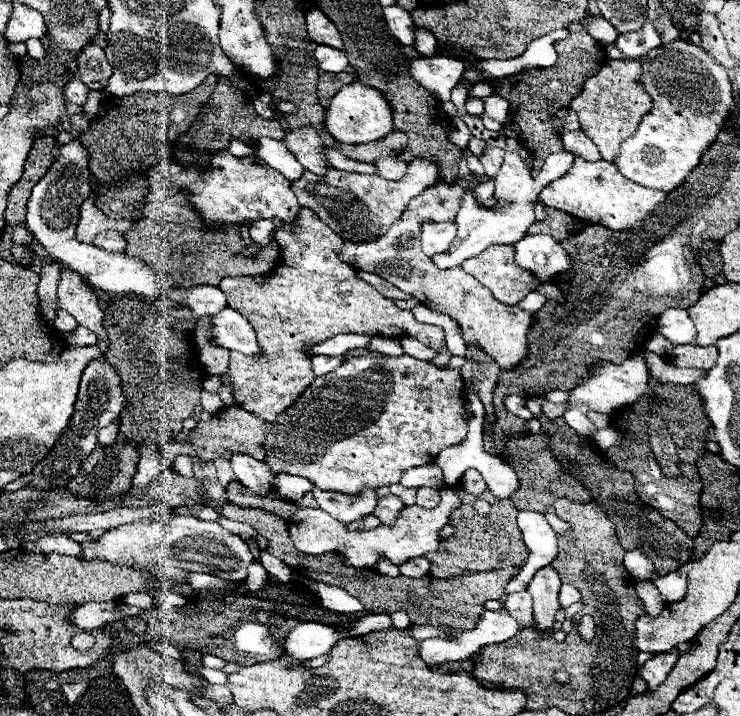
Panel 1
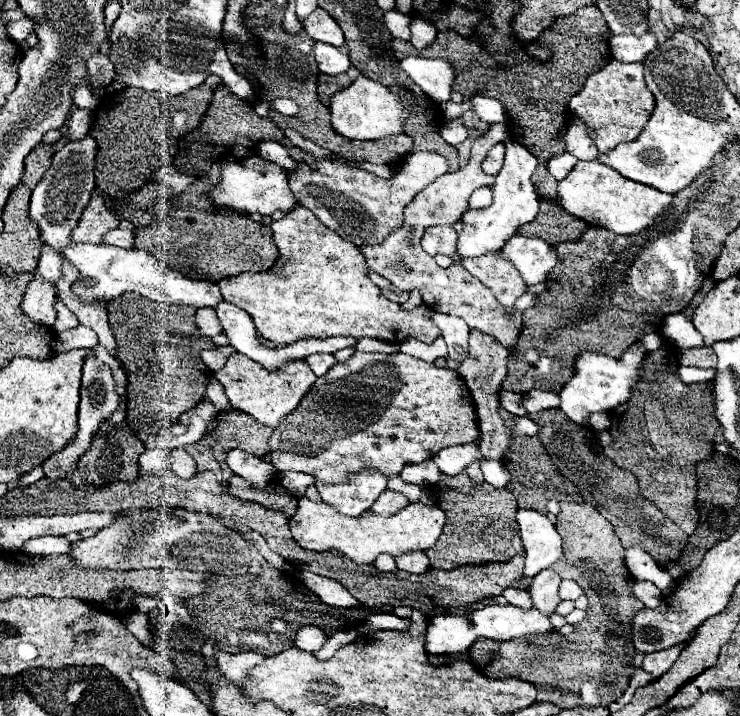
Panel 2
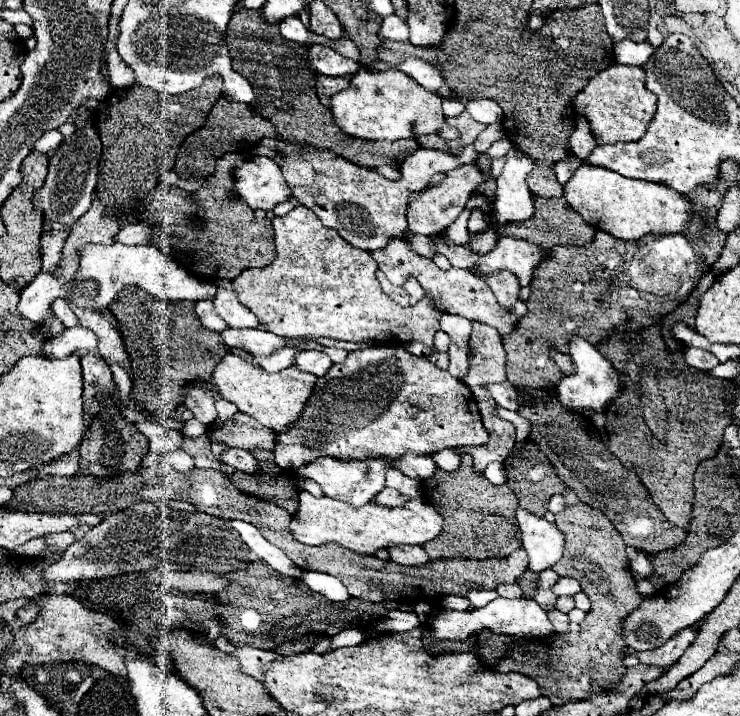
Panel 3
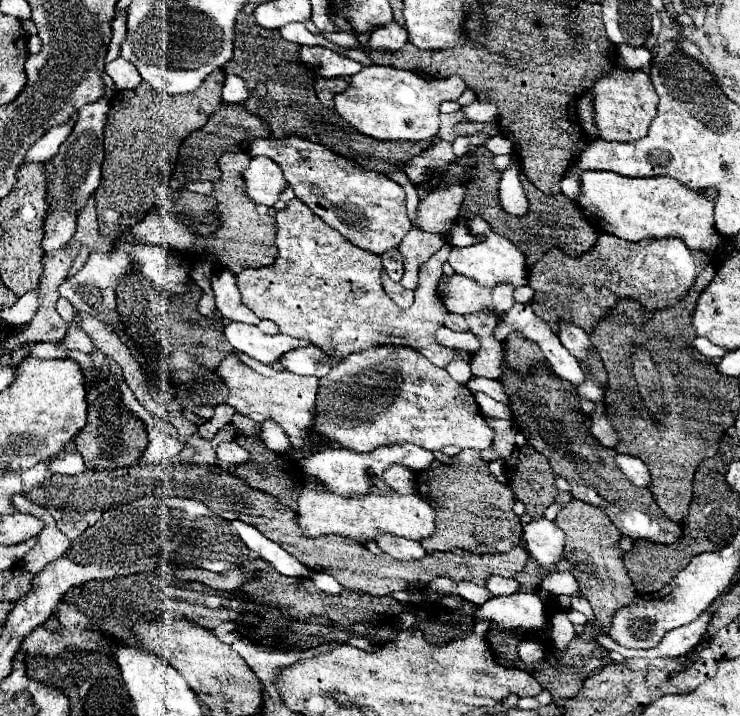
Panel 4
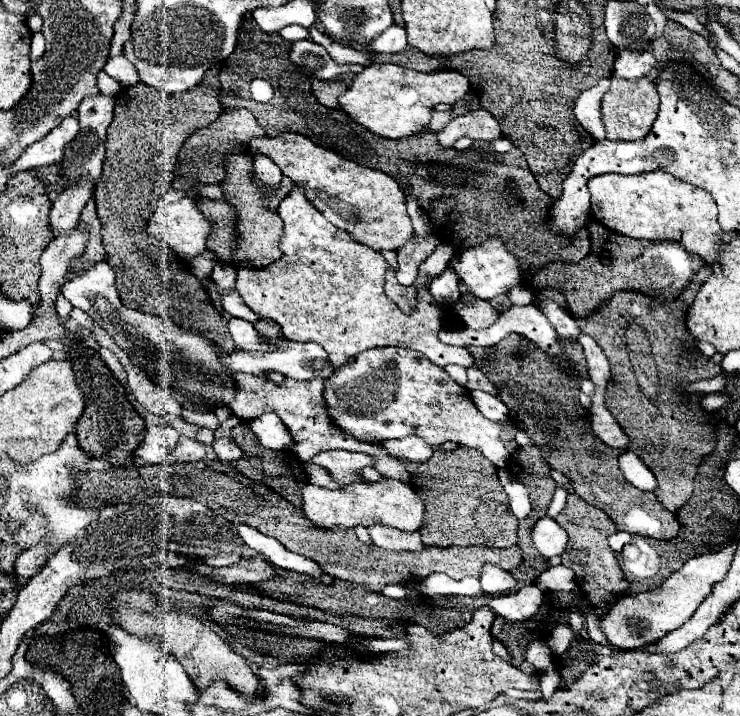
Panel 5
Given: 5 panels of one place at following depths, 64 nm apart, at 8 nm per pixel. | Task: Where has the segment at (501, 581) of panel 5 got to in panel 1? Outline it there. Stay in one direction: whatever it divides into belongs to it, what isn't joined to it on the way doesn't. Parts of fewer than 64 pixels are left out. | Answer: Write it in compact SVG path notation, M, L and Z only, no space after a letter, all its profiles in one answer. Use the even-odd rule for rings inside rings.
M528 590L508 594L504 608L520 624L532 624L532 596L530 596Z

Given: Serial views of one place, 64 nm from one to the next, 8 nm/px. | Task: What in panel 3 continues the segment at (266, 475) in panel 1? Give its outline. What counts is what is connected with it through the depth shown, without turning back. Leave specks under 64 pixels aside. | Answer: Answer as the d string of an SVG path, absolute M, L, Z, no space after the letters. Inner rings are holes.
M226 448L222 454L222 462L234 470L240 470L244 474L260 474L260 464L258 460L240 448Z

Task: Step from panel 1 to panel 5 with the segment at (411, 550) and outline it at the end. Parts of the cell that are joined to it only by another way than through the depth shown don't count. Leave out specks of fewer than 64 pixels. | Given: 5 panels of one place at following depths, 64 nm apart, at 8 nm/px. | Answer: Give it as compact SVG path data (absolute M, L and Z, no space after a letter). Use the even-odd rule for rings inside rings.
M382 480L376 484L350 484L344 490L326 490L314 484L302 488L302 512L316 528L340 528L340 530L354 530L356 526L390 526L402 532L416 532L424 526L424 502L412 490L410 484L398 480Z

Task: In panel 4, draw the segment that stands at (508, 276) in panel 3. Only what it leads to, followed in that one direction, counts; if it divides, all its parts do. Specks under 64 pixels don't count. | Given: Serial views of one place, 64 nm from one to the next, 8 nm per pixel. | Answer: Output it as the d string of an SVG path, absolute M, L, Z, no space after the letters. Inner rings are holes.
M500 282L492 288L492 300L500 312L508 312L514 306L514 286L510 282Z

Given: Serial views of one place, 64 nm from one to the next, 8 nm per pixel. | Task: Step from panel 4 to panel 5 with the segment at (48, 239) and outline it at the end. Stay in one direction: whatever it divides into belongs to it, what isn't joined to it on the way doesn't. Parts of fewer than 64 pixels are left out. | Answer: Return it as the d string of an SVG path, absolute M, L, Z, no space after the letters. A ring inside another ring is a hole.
M76 184L58 192L50 210L50 230L54 238L76 228L84 204L92 198L92 190L92 184Z

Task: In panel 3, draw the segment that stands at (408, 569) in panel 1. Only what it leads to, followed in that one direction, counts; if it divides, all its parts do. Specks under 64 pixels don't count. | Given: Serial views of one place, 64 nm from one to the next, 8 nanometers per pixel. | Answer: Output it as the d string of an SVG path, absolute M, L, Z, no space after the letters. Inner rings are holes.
M404 546L404 548L390 548L390 558L400 566L424 566L430 558L422 548L416 546Z

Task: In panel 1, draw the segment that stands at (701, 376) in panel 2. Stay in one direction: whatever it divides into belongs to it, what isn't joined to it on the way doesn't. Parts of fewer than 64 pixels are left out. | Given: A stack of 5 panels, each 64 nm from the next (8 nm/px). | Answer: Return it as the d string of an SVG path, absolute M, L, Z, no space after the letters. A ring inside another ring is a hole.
M644 352L644 360L648 366L650 378L654 378L658 384L692 384L696 378L704 376L704 370L686 370L678 368L670 362L666 362L662 356L654 352Z

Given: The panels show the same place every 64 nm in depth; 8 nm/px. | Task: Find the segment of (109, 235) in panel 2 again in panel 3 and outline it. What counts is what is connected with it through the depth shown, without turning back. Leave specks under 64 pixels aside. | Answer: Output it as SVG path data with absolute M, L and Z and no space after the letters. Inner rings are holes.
M138 222L138 224L128 224L124 228L120 228L120 232L114 236L114 242L126 244L126 246L136 246L136 244L146 244L150 240L150 236L154 234L154 228L146 222Z

